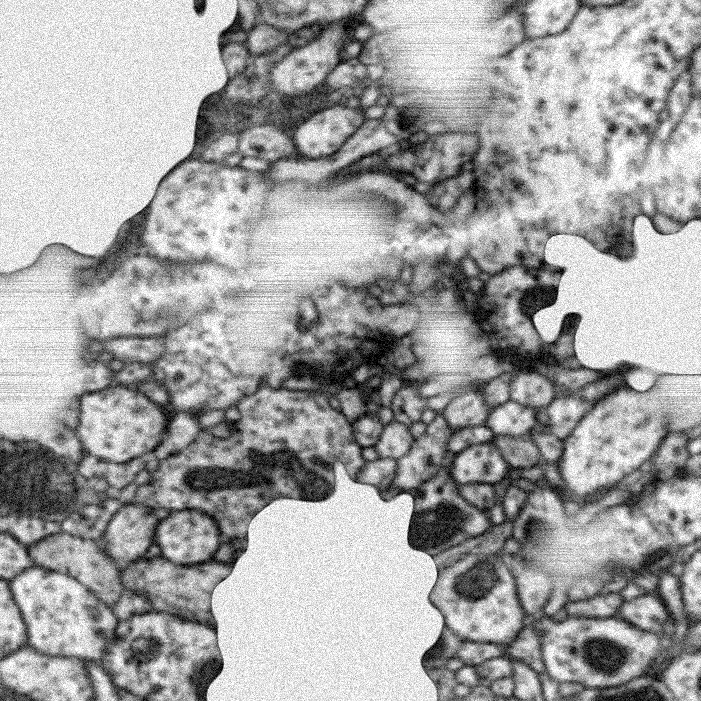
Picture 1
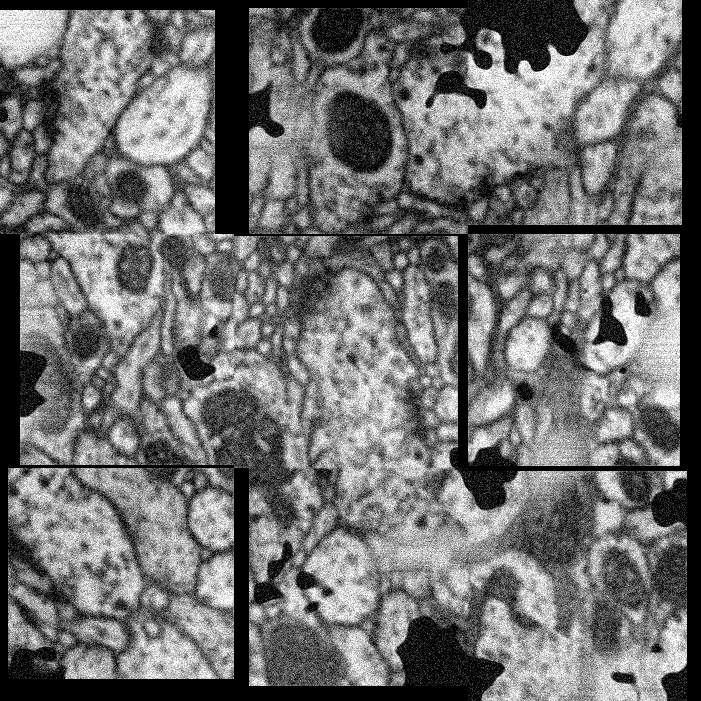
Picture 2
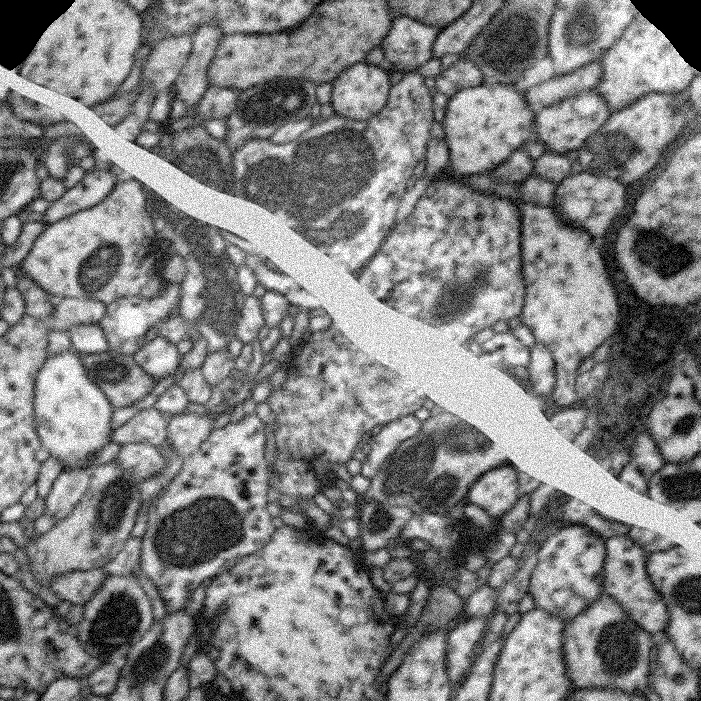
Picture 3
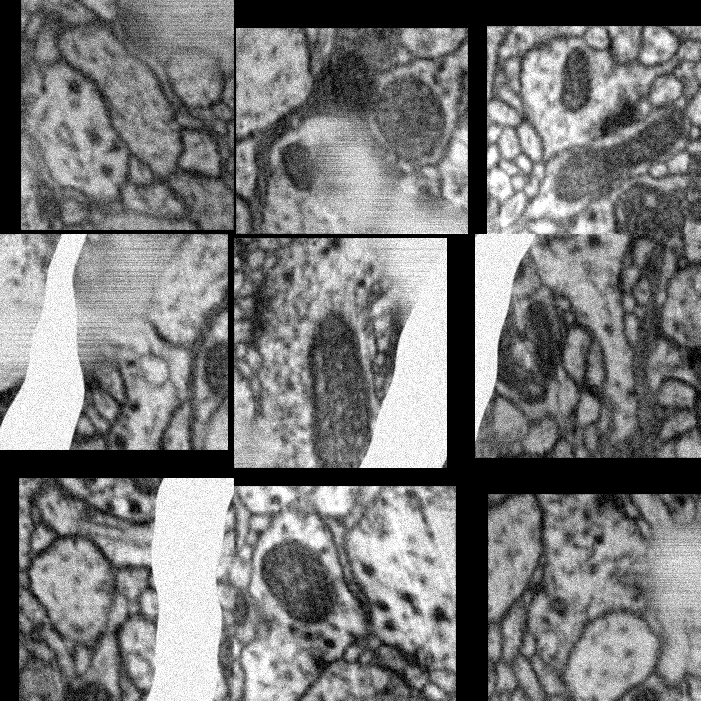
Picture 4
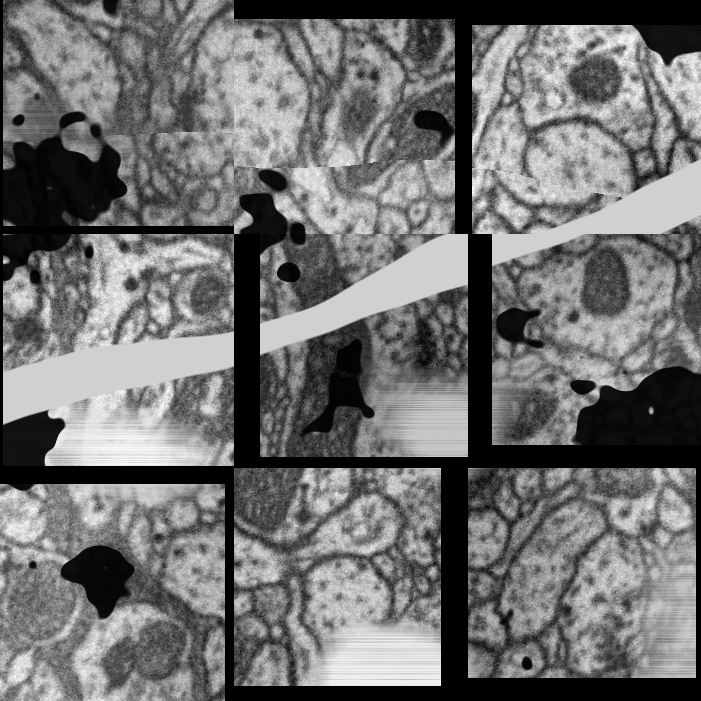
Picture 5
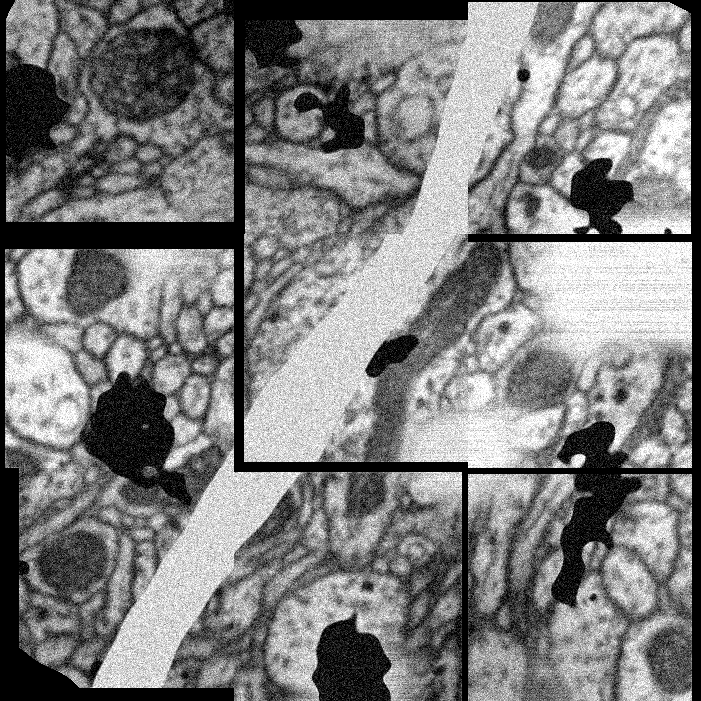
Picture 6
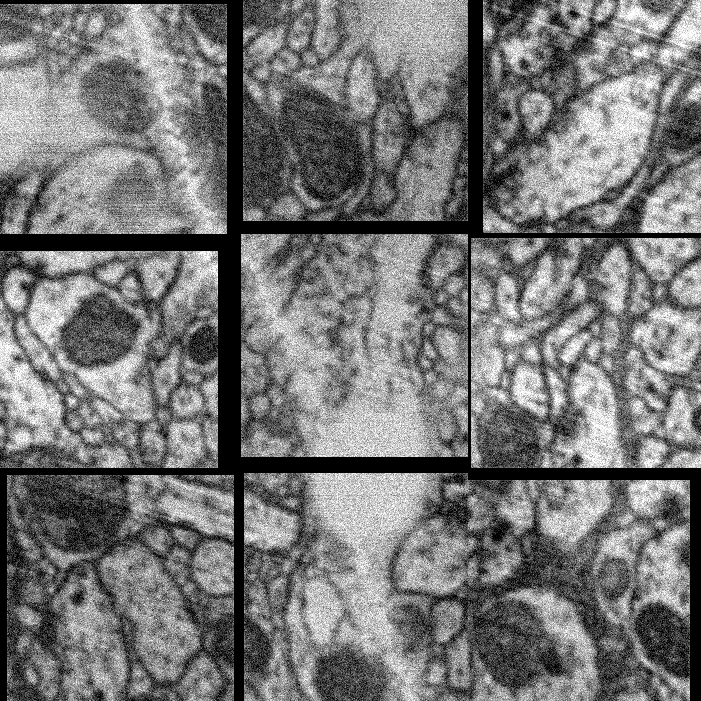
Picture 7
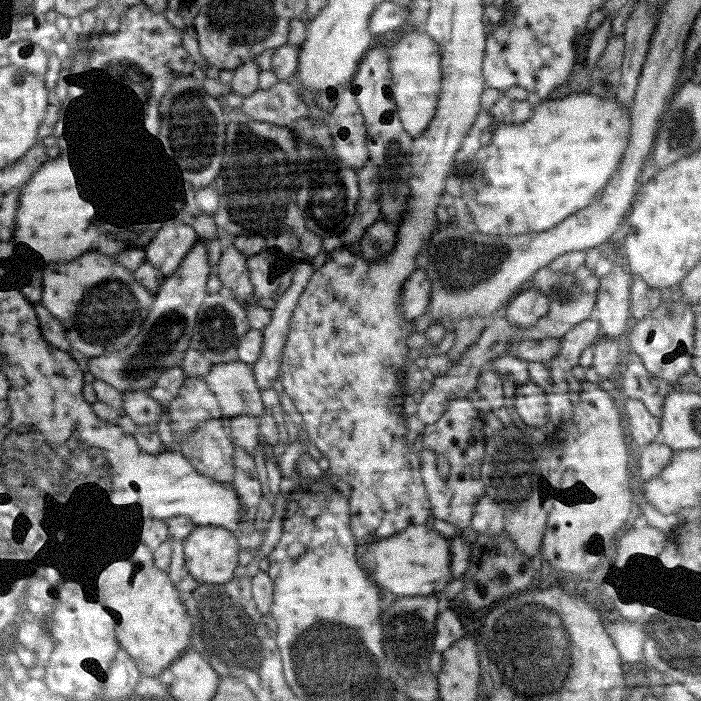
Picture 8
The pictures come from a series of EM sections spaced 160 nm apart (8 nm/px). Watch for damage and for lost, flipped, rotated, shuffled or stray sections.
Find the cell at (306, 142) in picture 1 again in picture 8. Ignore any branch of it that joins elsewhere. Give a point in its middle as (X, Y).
(530, 402)

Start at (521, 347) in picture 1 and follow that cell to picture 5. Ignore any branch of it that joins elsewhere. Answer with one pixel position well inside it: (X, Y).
(372, 83)

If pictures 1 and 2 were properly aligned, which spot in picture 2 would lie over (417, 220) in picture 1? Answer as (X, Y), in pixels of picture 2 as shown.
(449, 266)

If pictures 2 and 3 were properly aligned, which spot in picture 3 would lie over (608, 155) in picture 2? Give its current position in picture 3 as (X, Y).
(452, 684)

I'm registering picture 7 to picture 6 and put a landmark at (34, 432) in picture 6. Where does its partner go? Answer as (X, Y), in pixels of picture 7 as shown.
(125, 148)

